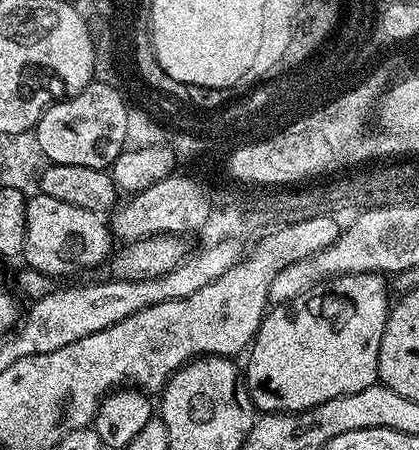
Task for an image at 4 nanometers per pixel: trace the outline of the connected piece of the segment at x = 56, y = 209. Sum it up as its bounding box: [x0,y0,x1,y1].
[23,192,115,280]

